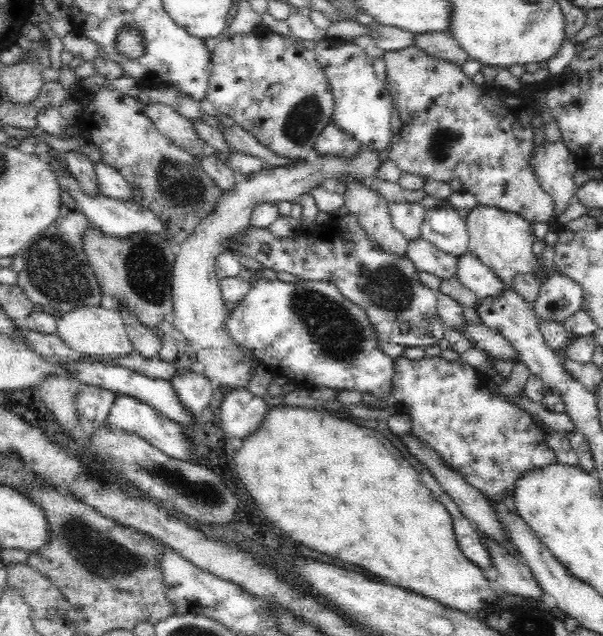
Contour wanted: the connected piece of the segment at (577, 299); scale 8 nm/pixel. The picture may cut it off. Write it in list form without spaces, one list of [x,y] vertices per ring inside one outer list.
[[[553,273],[539,289],[539,295],[533,303],[533,313],[539,321],[555,321],[561,323],[573,313],[581,311],[583,289],[569,277],[561,273]]]

